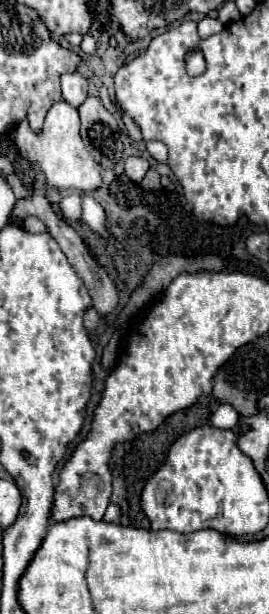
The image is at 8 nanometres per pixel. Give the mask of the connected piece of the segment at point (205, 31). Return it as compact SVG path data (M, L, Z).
M206 17L206 19L202 19L202 21L198 23L200 39L206 39L206 37L210 37L210 35L216 35L216 33L220 33L222 29L224 29L224 25L222 25L218 19L214 19L214 17Z

